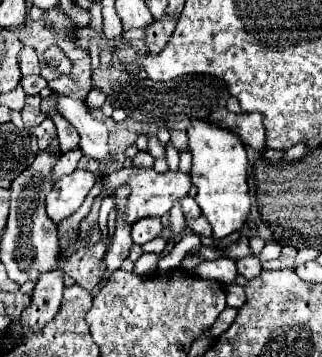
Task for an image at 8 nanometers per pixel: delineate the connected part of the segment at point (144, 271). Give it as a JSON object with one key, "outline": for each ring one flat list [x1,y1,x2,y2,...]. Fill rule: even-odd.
{"outline":[[143,253,141,259,135,263,135,273,137,275,149,275,157,271,157,263,159,263,159,255,155,253]]}

